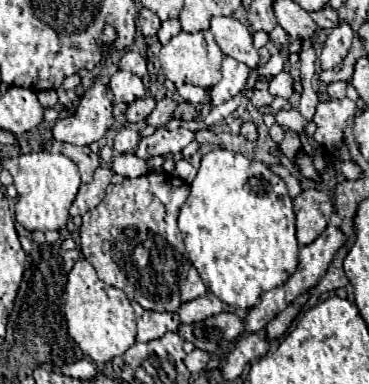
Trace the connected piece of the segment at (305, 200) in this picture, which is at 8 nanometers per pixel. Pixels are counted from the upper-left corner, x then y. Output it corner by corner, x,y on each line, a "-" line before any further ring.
318,189
302,191
294,199
294,213
296,213
296,239
300,245
312,243
328,225
328,217
332,215
334,207
326,193

